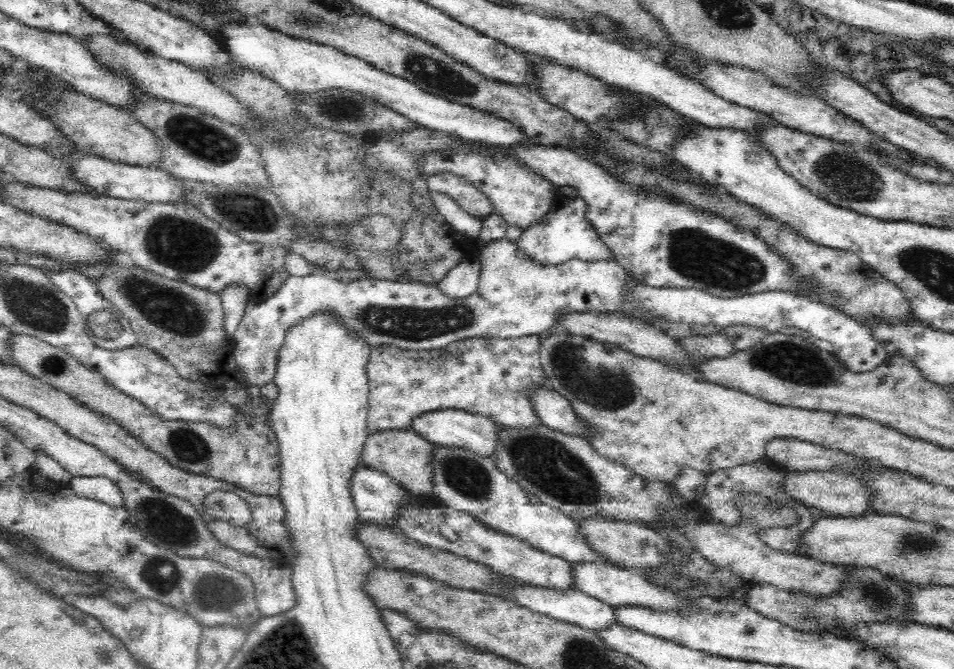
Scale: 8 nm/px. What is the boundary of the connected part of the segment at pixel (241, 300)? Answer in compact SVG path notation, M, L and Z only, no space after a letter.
M228 286L219 293L224 309L225 340L232 339L245 308L249 303L249 291L244 286Z

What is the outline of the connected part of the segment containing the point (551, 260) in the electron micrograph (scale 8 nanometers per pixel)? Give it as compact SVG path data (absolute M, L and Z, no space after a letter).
M558 192L546 216L538 224L527 228L524 240L518 242L518 248L538 265L564 264L572 259L590 263L614 261L615 256L597 235L586 213L587 202L583 198L576 196L575 199L569 199Z

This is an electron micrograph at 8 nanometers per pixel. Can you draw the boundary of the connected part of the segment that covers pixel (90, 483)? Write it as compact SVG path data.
M72 477L66 485L76 496L87 497L116 508L121 505L121 497L115 483L108 477Z

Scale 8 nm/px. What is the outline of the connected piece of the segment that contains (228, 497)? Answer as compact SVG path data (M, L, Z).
M212 492L205 500L205 511L232 526L244 527L244 524L251 522L251 509L248 504L230 492Z

